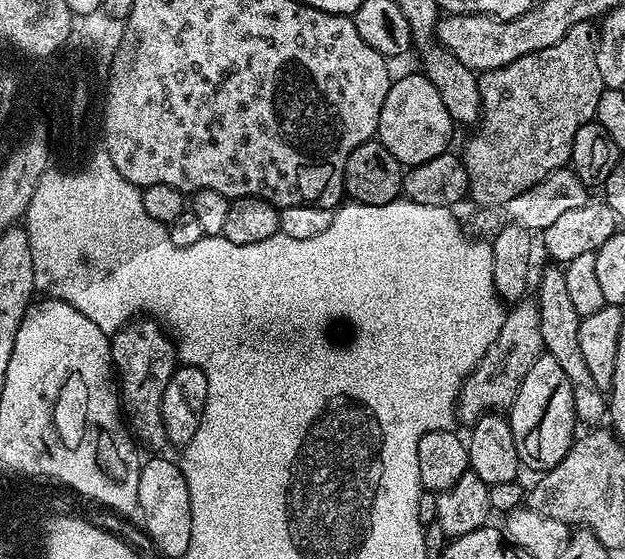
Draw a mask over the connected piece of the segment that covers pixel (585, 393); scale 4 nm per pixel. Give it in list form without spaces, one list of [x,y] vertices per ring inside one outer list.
[[[555,263],[548,264],[548,266],[548,269],[539,277],[539,297],[537,296],[543,347],[546,356],[557,359],[557,363],[561,363],[561,371],[565,371],[565,376],[569,379],[569,387],[573,387],[576,422],[580,426],[587,425],[583,427],[595,427],[602,422],[599,421],[602,417],[604,420],[608,416],[609,397],[604,389],[597,387],[588,365],[585,364],[585,358],[581,352],[581,342],[577,336],[581,319],[577,315],[577,310],[573,308],[573,302],[569,299],[563,270]]]

